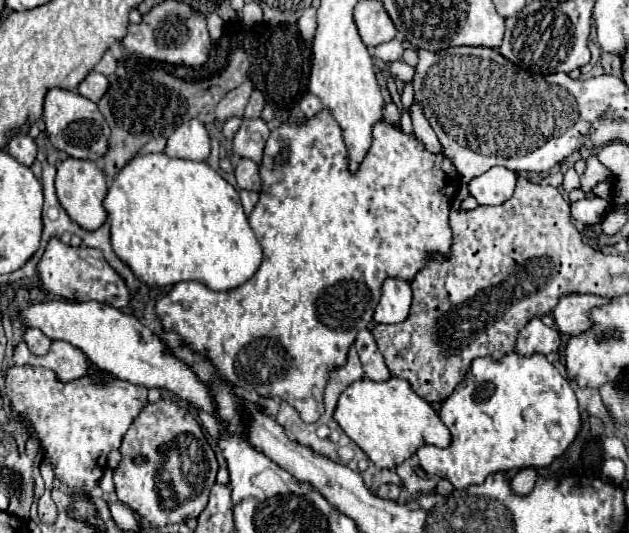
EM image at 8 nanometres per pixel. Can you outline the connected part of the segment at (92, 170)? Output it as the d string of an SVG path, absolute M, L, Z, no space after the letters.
M66 157L64 161L60 161L56 171L56 193L60 205L82 229L92 231L106 221L106 211L102 207L102 201L106 197L106 179L102 169L94 161L74 159L74 157Z

